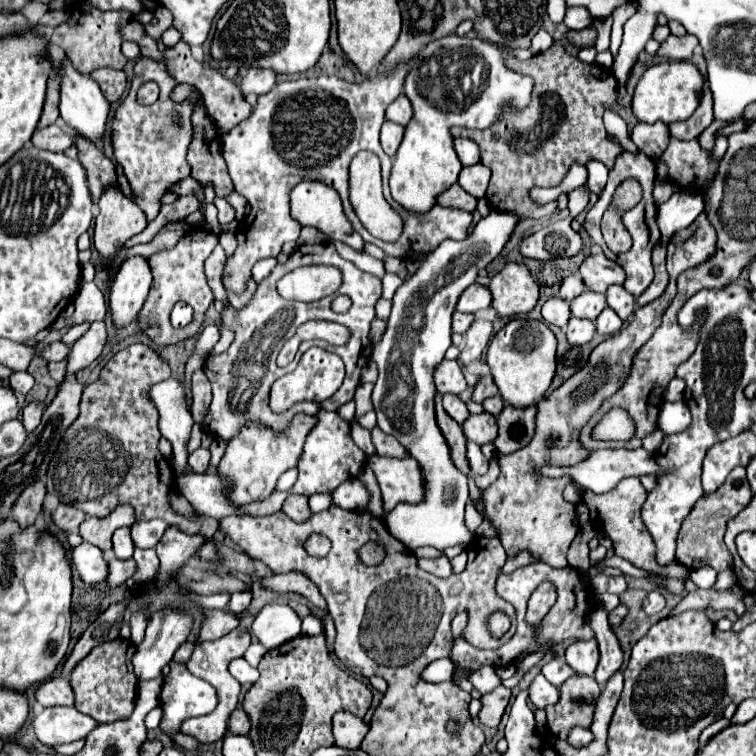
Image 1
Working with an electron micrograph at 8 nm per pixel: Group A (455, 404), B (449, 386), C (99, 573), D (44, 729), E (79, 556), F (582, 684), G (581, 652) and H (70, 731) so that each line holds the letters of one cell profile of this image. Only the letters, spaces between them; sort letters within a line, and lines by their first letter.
A
B
C E
D H
F
G

